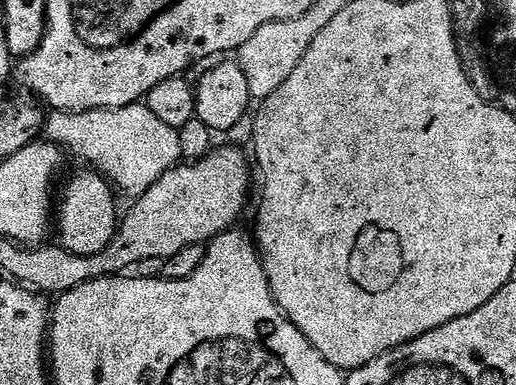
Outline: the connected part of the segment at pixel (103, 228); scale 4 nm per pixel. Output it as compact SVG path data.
M84 170L80 172L64 188L64 193L58 196L58 232L60 228L59 243L66 250L79 256L93 256L102 250L116 237L118 231L118 212L116 216L116 196L113 185L99 171Z

